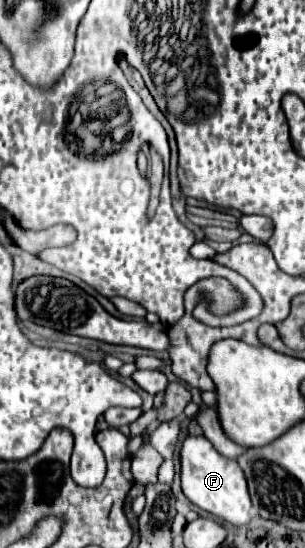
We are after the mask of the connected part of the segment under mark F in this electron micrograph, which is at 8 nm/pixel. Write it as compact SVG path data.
M187 436L181 444L181 488L183 494L201 510L223 518L231 524L247 524L251 512L251 498L243 470L231 458L221 458L205 436Z

